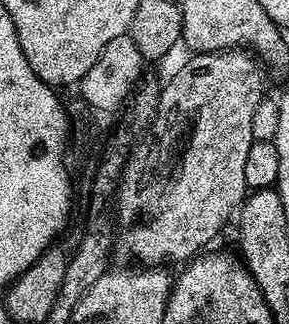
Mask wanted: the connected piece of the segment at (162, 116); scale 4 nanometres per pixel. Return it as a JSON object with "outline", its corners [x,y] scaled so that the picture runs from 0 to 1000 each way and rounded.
{"outline":[[[834,148],[682,160],[664,176],[644,204],[602,222],[585,256],[574,250],[561,262],[550,333],[509,404],[516,429],[436,485],[398,590],[401,769],[408,759],[439,793],[478,796],[488,806],[478,812],[516,827],[585,815],[571,809],[637,812],[692,787],[855,608],[841,515],[855,466],[879,435],[869,367],[882,361],[882,333],[896,333],[903,306],[924,290],[907,194]]]}

